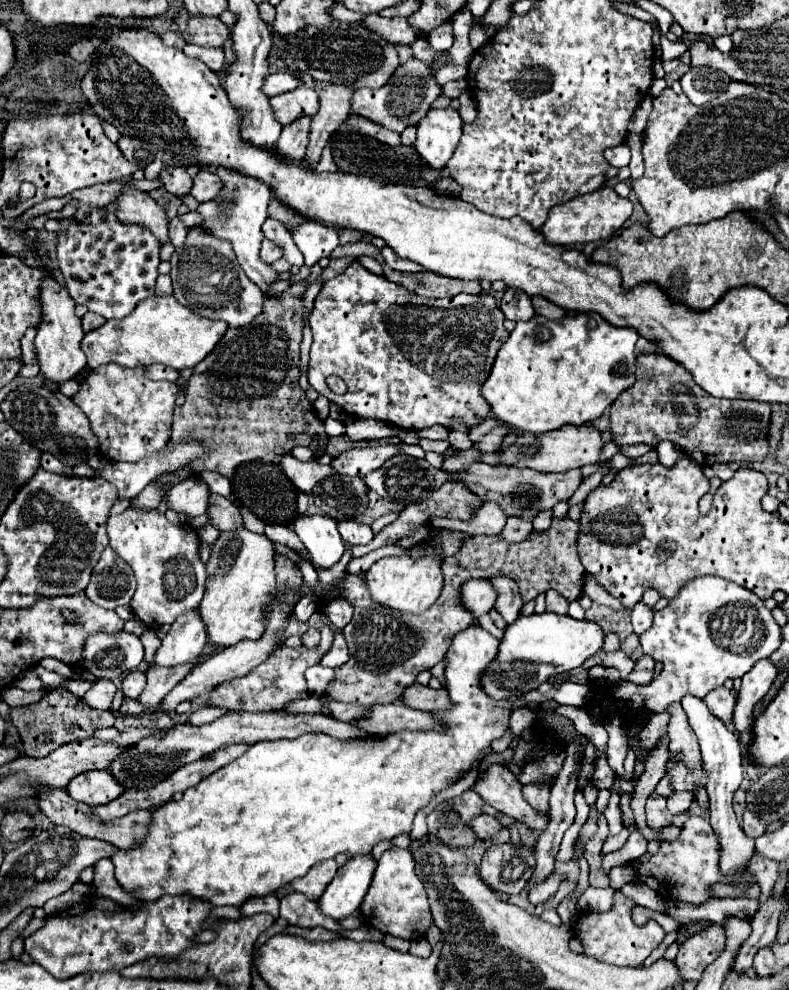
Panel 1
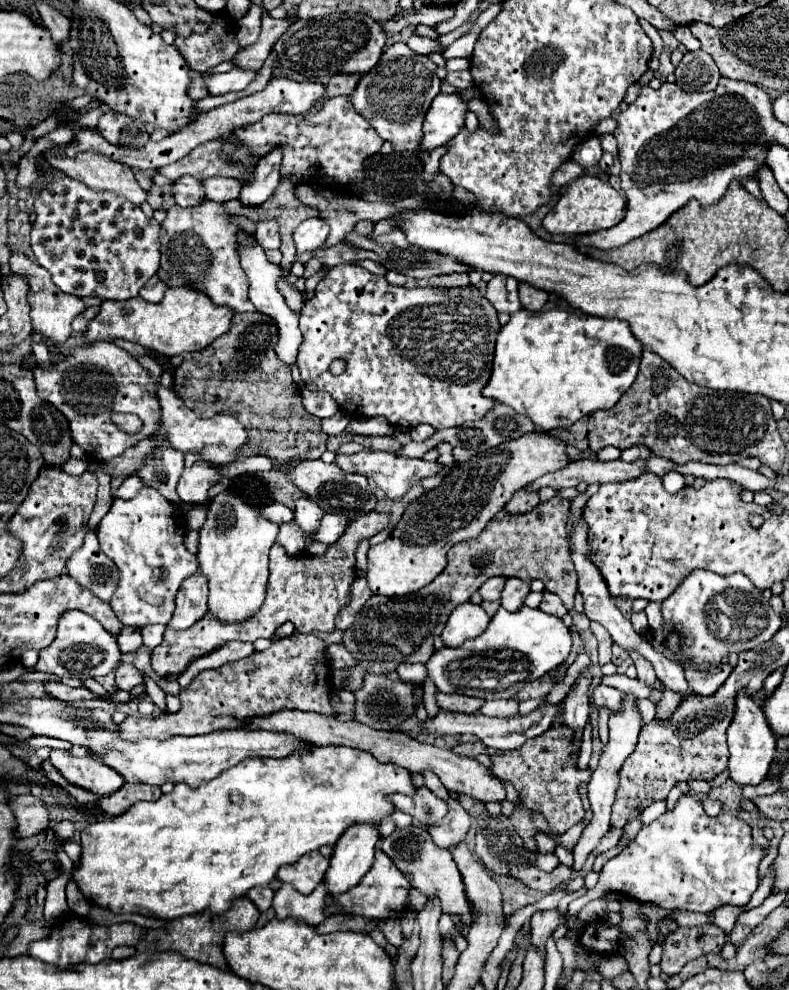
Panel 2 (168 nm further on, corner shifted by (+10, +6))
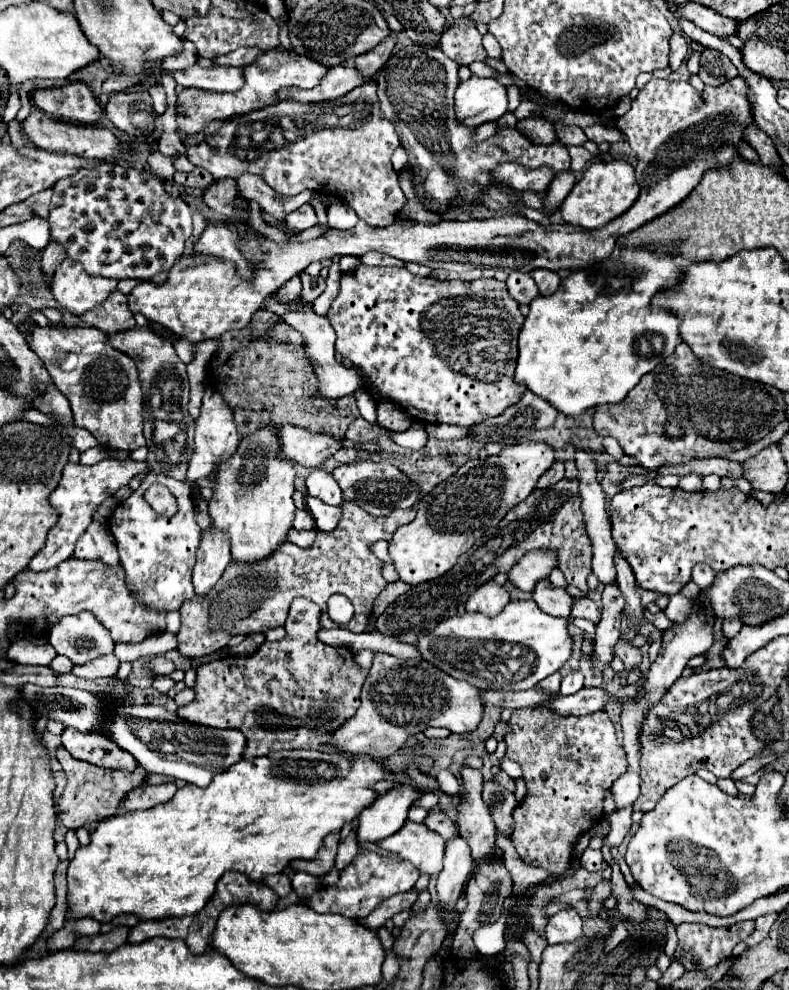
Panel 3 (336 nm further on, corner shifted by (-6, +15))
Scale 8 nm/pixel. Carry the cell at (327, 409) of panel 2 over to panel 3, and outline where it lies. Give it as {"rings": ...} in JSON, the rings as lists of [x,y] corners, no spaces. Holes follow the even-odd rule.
{"rings":[[[304,303],[302,309],[290,309],[286,313],[284,321],[306,337],[306,349],[304,351],[306,351],[306,357],[310,359],[310,363],[312,363],[316,375],[318,375],[320,395],[322,397],[326,397],[326,399],[338,399],[338,397],[344,397],[344,395],[352,395],[358,389],[364,389],[364,391],[370,393],[364,375],[356,367],[346,367],[346,365],[342,365],[342,363],[336,361],[336,357],[334,357],[334,339],[336,339],[334,329],[332,329],[332,325],[330,325],[330,321],[326,317],[318,317],[314,313],[314,309],[312,309],[310,303]]]}

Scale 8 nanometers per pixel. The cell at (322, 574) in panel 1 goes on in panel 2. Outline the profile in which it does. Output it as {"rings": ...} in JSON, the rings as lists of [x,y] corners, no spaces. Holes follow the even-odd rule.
{"rings":[[[292,522],[288,524],[280,524],[280,532],[276,536],[276,542],[282,544],[286,548],[288,554],[294,554],[294,556],[300,556],[304,552],[304,536],[300,536],[300,528]]]}

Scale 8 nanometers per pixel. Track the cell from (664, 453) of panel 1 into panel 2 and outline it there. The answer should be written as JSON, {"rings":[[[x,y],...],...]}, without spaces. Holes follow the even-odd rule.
{"rings":[[[668,472],[666,476],[662,476],[662,484],[668,492],[678,492],[680,486],[684,486],[684,476],[682,474],[676,474],[676,472]]]}

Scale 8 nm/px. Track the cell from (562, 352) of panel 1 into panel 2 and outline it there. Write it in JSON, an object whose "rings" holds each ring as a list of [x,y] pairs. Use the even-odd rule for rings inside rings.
{"rings":[[[564,300],[548,301],[540,312],[528,312],[524,308],[514,312],[510,322],[500,328],[492,376],[482,394],[510,406],[518,414],[524,414],[534,422],[536,430],[550,432],[556,428],[566,428],[582,416],[612,408],[620,400],[638,374],[640,352],[642,344],[632,336],[628,322],[586,316],[582,310],[570,308]]]}

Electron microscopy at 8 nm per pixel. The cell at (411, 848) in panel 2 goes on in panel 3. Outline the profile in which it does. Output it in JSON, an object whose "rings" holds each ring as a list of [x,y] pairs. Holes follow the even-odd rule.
{"rings":[[[406,821],[402,829],[398,829],[394,835],[386,839],[380,839],[376,845],[384,851],[402,855],[420,873],[438,875],[442,869],[446,841],[422,823]]]}

